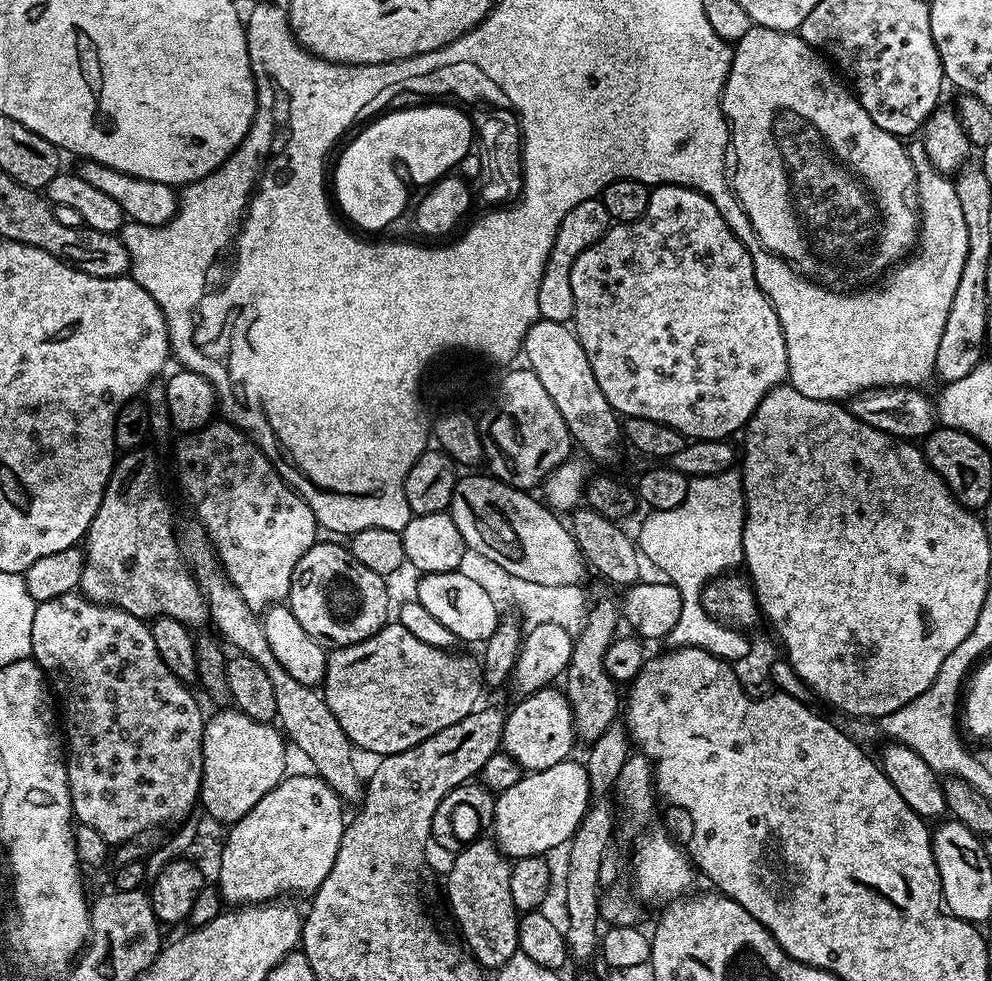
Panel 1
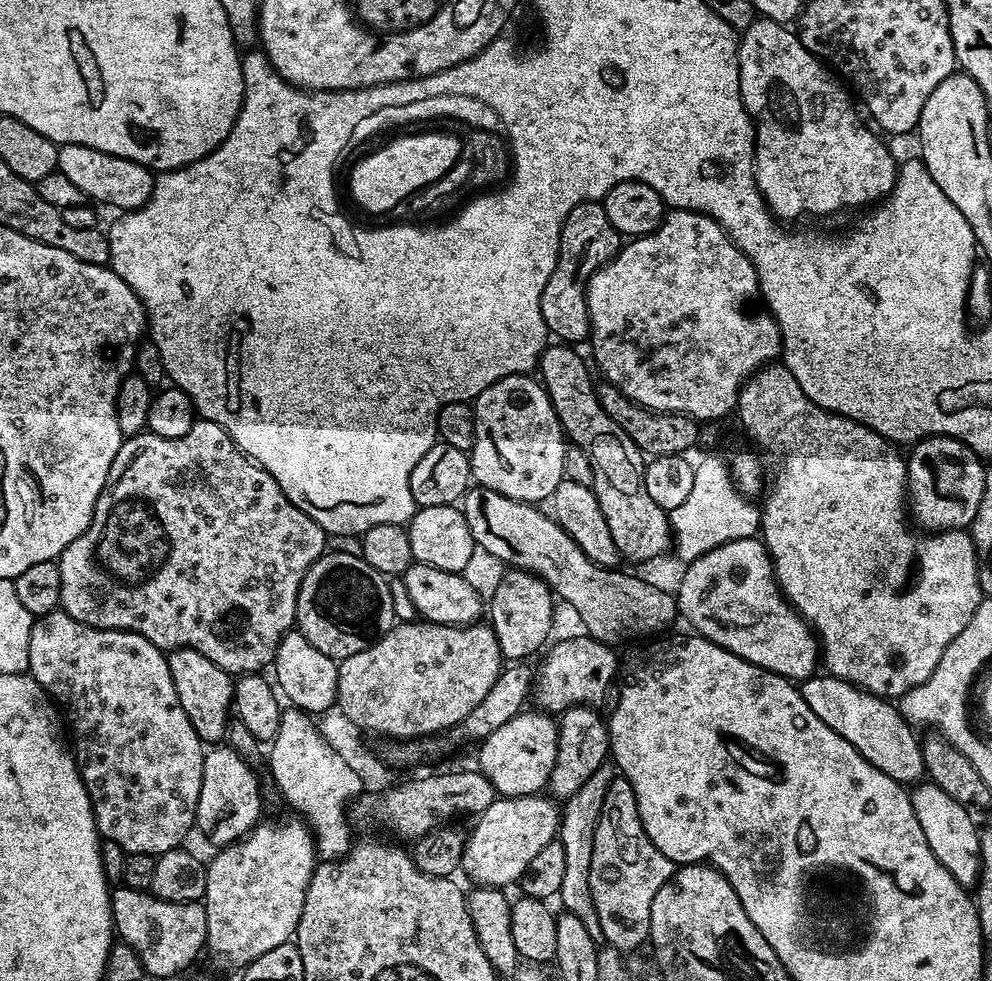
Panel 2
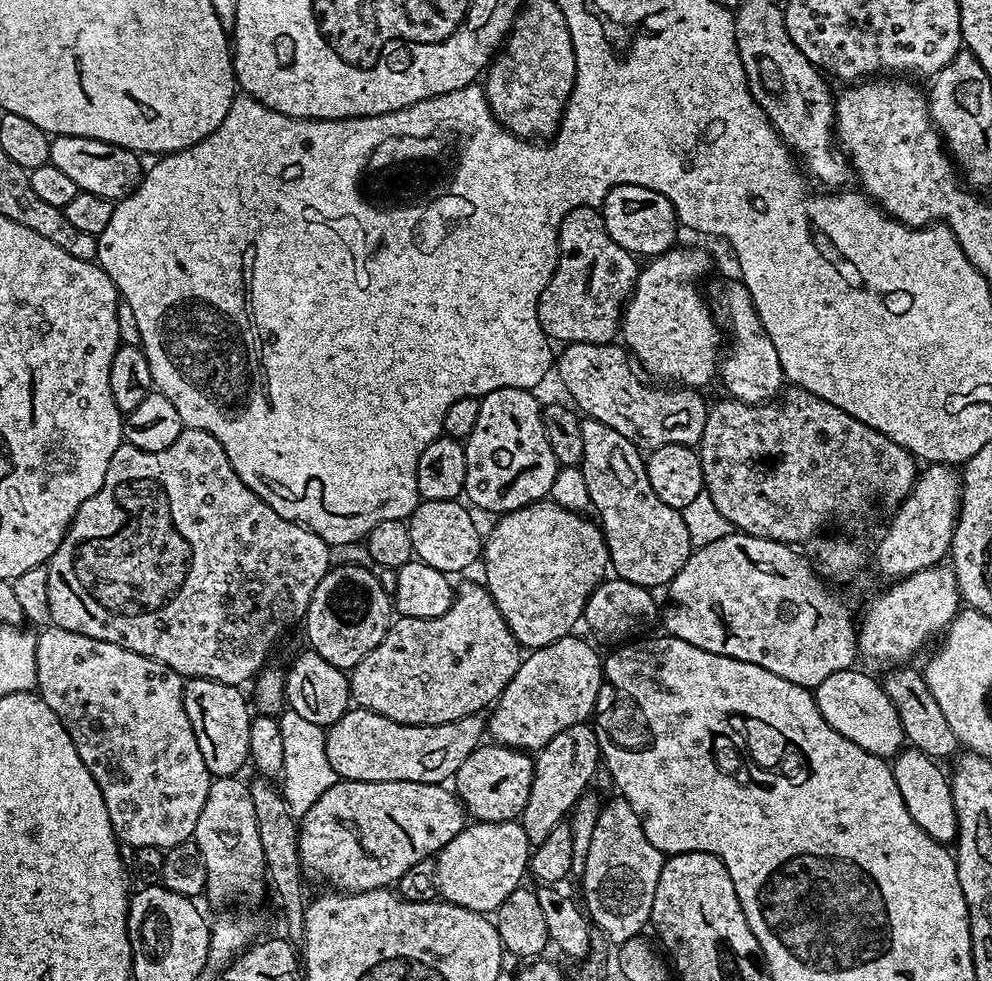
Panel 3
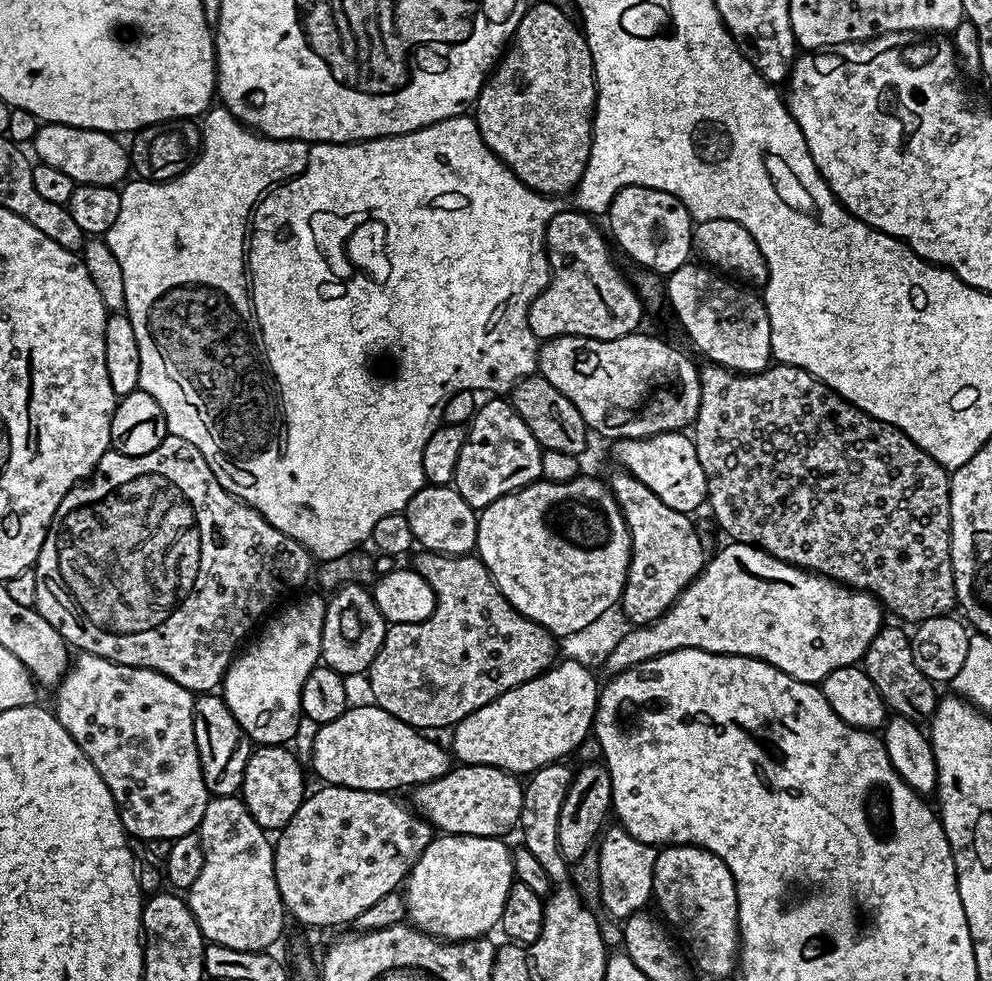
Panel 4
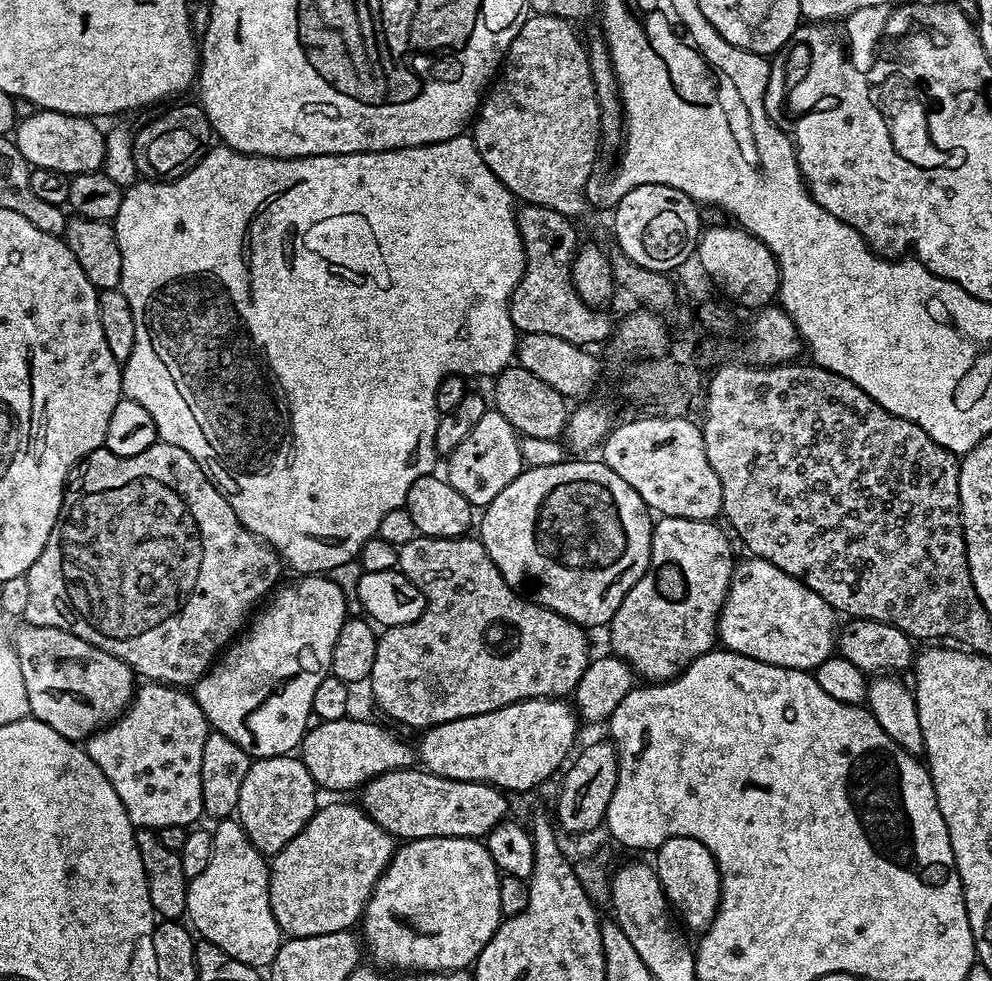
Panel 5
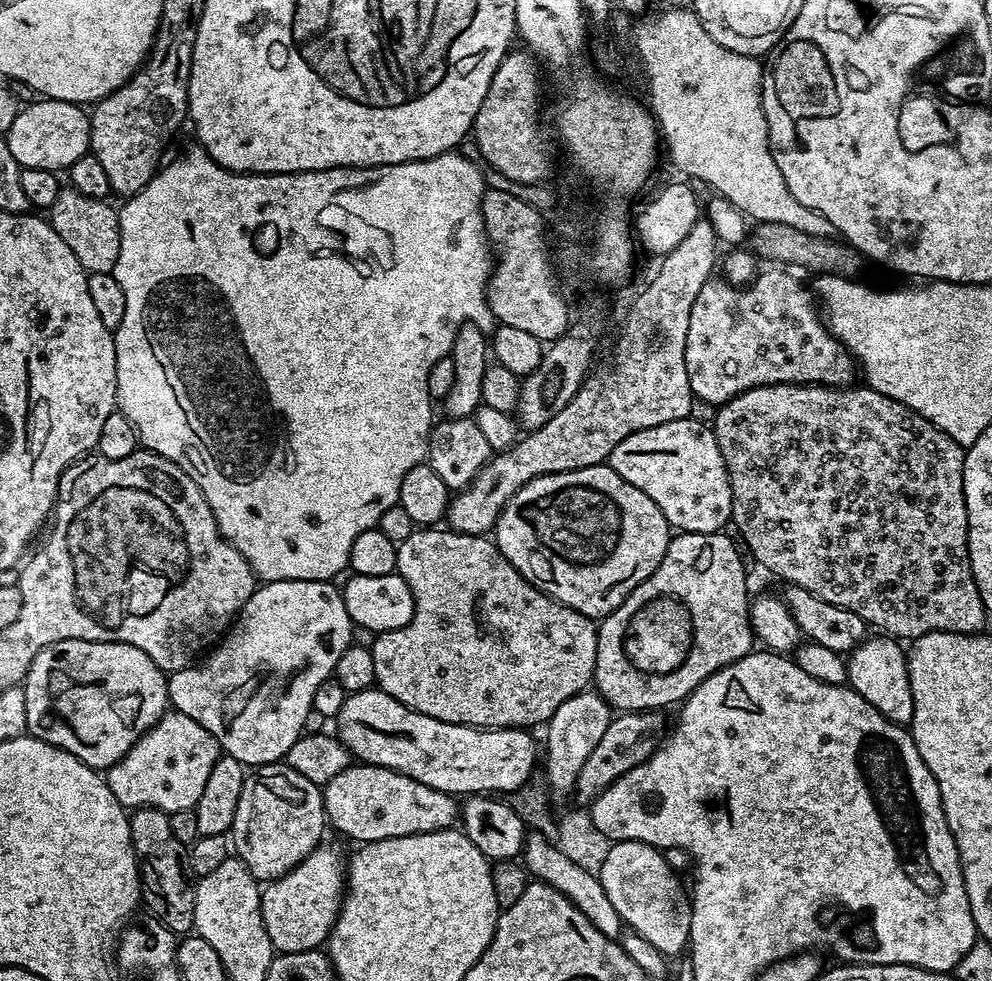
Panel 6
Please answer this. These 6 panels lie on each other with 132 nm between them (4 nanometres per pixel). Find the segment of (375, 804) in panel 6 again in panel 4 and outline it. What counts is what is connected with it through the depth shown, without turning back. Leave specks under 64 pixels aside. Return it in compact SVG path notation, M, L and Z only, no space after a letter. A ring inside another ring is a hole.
M460 764L449 767L446 774L434 778L425 784L418 784L411 789L410 804L419 815L423 816L433 829L449 836L494 836L507 837L507 832L517 827L522 814L522 798L524 784L519 775L504 772L494 766L478 766L477 764Z

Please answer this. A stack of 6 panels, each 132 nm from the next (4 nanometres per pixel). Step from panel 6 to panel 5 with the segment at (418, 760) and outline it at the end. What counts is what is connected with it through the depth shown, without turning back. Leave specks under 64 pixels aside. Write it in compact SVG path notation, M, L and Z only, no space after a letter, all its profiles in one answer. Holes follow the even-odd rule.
M545 698L514 702L486 714L435 724L421 735L424 737L420 740L420 748L418 744L418 760L427 771L442 778L493 784L508 794L528 792L565 767L566 761L573 755L572 743L576 740L576 724L578 725L577 713L567 699Z

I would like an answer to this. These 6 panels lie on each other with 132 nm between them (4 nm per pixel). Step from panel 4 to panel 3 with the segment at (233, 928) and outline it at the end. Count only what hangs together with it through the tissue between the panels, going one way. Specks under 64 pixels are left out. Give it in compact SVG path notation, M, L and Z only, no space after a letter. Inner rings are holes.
M240 778L227 781L229 792L220 786L213 786L206 798L206 806L202 806L202 814L198 814L195 841L198 850L202 850L202 858L206 862L207 899L212 899L220 906L228 906L231 900L252 900L266 892L266 873L261 839L258 834L258 822L255 821L254 803L251 802L249 785Z

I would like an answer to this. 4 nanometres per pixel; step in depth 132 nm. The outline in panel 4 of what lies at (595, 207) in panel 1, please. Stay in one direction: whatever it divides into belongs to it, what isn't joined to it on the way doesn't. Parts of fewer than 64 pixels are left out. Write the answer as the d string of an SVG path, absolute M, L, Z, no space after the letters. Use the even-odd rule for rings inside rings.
M561 210L559 212L556 212L554 214L554 218L550 218L550 222L548 223L548 229L546 230L546 247L548 250L548 266L550 269L550 275L548 278L547 286L545 286L543 288L543 290L540 291L540 293L538 294L538 298L534 298L532 300L532 305L530 306L530 310L528 311L528 321L530 322L530 330L532 331L532 333L535 334L537 341L540 341L540 342L543 342L546 340L552 340L556 336L581 336L582 338L598 338L599 340L613 340L614 338L622 338L626 334L630 334L631 332L637 331L637 329L639 329L641 327L640 319L642 319L643 316L646 315L646 309L645 309L644 303L642 303L642 301L640 301L639 294L637 294L637 292L636 292L635 283L633 283L633 281L631 279L629 279L629 277L628 277L628 280L626 277L624 277L624 272L622 269L616 268L615 262L612 261L612 252L610 249L608 249L609 241L606 239L606 236L605 236L606 241L604 241L604 236L602 233L600 233L599 226L596 225L594 221L592 221L595 219L593 219L593 217L591 215L589 215L589 213L587 213L587 212L581 212L579 210L571 210L571 211L572 212L567 212L567 210Z

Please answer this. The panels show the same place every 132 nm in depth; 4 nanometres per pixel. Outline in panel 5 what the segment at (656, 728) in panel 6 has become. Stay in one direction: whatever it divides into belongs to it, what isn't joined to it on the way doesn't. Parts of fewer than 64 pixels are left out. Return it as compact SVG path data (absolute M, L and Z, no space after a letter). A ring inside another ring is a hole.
M608 742L588 744L581 750L580 757L578 756L579 752L571 761L572 769L570 769L570 764L567 771L563 773L564 785L560 788L560 801L556 804L556 812L554 811L559 827L563 831L565 828L568 834L592 831L605 823L610 798L614 794L614 786L620 769L615 747Z

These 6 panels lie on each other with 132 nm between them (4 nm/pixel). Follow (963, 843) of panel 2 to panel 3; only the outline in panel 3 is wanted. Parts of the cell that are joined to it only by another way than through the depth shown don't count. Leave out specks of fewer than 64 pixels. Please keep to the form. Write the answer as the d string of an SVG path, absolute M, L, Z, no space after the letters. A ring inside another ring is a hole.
M911 746L897 752L891 761L894 782L898 782L898 794L902 794L902 802L906 802L910 818L914 818L930 838L948 846L956 839L956 811L949 773L943 772L936 764L939 763L933 757Z

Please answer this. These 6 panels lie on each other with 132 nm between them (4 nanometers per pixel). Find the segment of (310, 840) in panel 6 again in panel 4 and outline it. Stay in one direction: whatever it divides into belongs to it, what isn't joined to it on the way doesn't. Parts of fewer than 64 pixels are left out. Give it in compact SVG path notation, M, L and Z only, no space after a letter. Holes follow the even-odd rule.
M265 744L253 747L250 762L246 762L246 774L240 792L245 806L250 814L254 814L254 822L258 822L260 828L285 828L290 818L294 818L298 806L302 806L306 787L304 788L304 768L300 761L301 757L288 746Z

